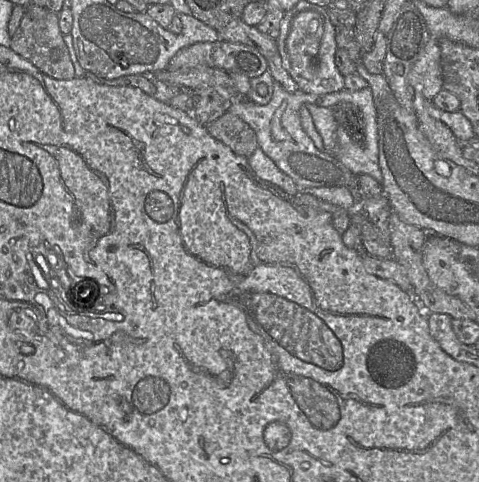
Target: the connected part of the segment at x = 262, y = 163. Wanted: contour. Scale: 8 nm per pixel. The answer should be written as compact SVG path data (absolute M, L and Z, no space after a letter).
M259 146L248 157L248 163L255 175L263 181L279 187L289 195L295 196L298 194L298 188L293 180L282 172Z

